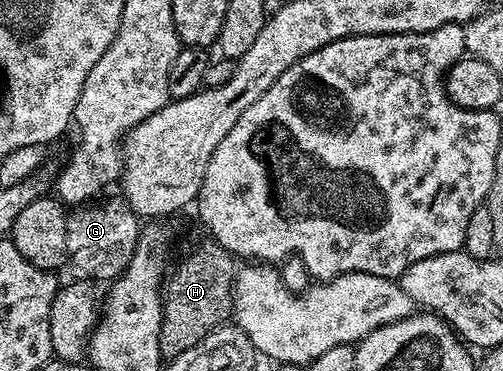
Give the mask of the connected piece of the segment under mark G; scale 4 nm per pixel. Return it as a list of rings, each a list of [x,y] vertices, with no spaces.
[[[124,197],[111,198],[99,206],[85,204],[74,207],[67,215],[68,277],[75,281],[106,282],[122,275],[133,257],[141,220]]]

